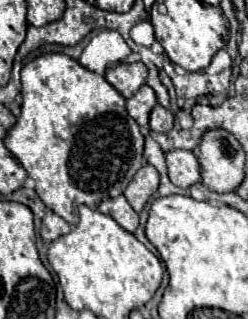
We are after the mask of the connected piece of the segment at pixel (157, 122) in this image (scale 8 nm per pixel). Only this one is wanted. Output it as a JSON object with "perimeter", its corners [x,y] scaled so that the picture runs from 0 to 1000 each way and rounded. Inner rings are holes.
{"perimeter":[[[633,326],[625,345],[609,351],[609,408],[673,414],[673,408],[690,408],[698,389],[706,389],[706,364],[681,345],[665,345],[649,326]]]}

